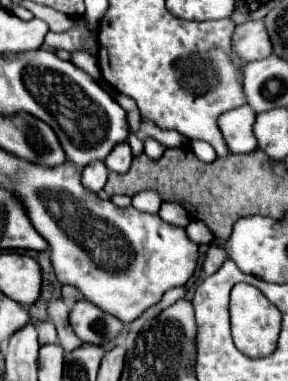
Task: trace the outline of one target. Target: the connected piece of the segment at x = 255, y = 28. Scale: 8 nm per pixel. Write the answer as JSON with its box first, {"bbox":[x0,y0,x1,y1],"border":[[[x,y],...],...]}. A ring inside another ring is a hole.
{"bbox":[232,21,272,61],"border":[[[248,21],[234,29],[232,49],[244,61],[258,61],[272,53],[268,47],[268,35],[260,21]]]}

